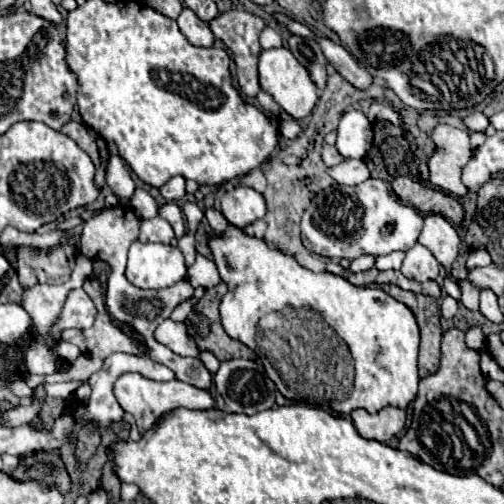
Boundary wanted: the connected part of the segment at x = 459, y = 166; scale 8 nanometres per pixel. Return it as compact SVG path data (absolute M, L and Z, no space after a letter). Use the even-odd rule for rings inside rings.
M437 125L431 137L437 145L437 151L429 159L431 185L453 197L467 195L467 187L461 181L461 173L467 161L471 159L469 133L449 125Z

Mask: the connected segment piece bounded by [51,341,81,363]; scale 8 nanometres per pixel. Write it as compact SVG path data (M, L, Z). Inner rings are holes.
M65 341L57 343L51 351L53 351L57 357L61 355L63 359L67 359L67 361L71 361L71 363L81 355L81 349L79 349L79 347L75 347L75 345L71 345L71 343L65 343Z

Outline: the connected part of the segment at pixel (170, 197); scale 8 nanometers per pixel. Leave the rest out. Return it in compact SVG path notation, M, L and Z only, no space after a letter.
M173 177L159 191L161 191L163 199L167 199L167 201L179 201L179 199L183 199L187 195L185 193L185 179L183 177Z

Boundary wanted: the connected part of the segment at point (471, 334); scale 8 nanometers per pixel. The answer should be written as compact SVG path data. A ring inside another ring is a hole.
M467 331L467 347L483 353L485 351L485 335L481 331Z

